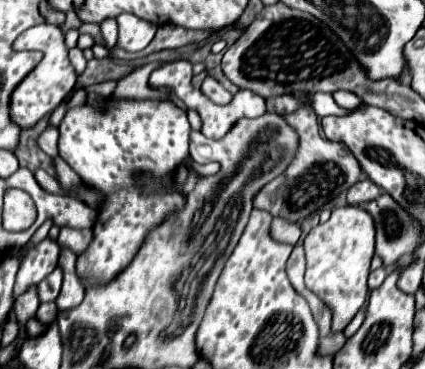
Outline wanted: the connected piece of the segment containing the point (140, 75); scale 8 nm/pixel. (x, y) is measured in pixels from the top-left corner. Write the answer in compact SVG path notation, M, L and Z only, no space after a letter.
M149 62L137 70L133 70L129 76L121 78L117 82L117 88L113 92L119 100L141 100L143 98L143 86L147 86L147 78L153 70L163 66L163 62Z

